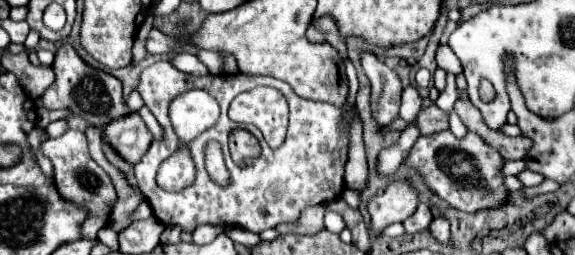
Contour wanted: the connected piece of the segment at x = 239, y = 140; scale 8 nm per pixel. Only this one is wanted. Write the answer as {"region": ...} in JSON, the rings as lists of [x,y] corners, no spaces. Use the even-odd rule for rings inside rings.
{"region":[[[234,129],[230,133],[230,137],[228,137],[228,143],[230,143],[232,159],[240,167],[246,167],[246,159],[260,151],[260,145],[258,145],[256,137],[250,131],[246,131],[246,129]]]}

